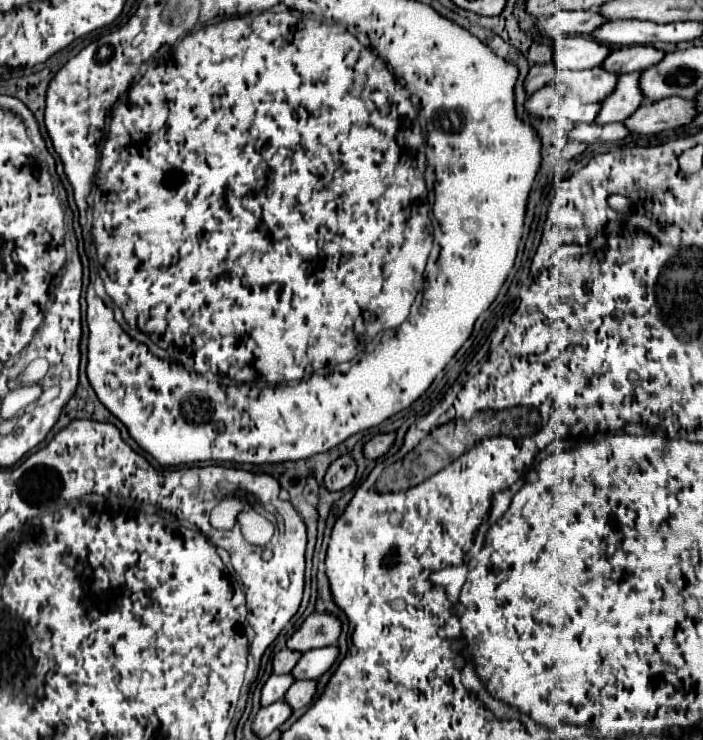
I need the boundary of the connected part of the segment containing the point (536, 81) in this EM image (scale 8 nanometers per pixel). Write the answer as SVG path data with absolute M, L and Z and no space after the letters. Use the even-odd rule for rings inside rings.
M534 64L528 72L524 86L528 94L534 94L536 90L540 90L542 86L546 86L552 80L554 80L554 64Z

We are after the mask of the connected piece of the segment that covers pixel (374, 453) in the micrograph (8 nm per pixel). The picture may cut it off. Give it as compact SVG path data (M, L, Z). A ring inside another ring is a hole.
M378 434L378 436L374 436L372 440L366 442L364 456L370 458L370 460L376 460L376 458L384 456L394 446L394 440L396 440L396 434Z

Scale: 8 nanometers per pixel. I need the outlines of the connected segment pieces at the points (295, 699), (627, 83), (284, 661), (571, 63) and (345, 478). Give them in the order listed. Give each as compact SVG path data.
M298 680L294 682L294 686L290 686L290 690L286 692L286 702L294 708L300 710L304 706L308 706L316 694L316 680Z
M640 72L622 74L618 78L616 90L602 100L602 110L596 118L596 122L622 122L630 118L642 104L646 96L640 88Z
M282 648L274 656L274 662L272 662L274 674L290 674L290 670L296 666L300 656L302 656L302 652L296 652L296 650L290 650L290 648Z
M566 36L554 46L554 62L558 64L558 68L566 70L588 70L594 66L602 66L612 52L610 46L598 42L592 36Z
M346 454L336 458L334 464L330 464L324 484L328 490L344 490L354 482L354 478L356 478L356 462L350 454Z

